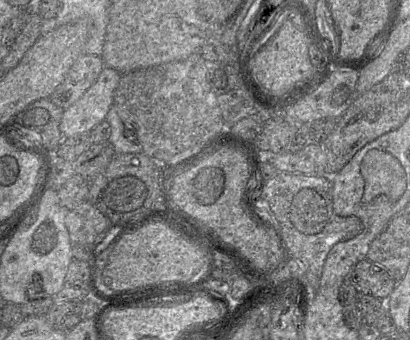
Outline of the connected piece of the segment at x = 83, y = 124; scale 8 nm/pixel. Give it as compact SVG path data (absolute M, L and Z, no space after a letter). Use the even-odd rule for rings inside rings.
M104 66L97 80L71 106L64 110L60 131L63 137L89 133L106 119L121 73Z

